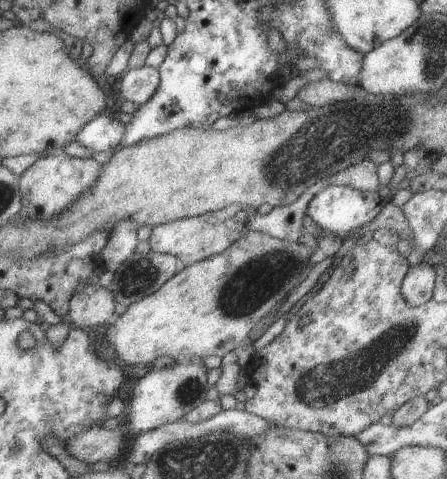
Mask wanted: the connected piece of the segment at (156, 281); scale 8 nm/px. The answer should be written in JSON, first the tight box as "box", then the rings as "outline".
{"box":[109,253,183,307],"outline":[[[133,253],[112,272],[109,289],[114,301],[128,307],[134,302],[153,294],[183,265],[174,257],[164,253]]]}

